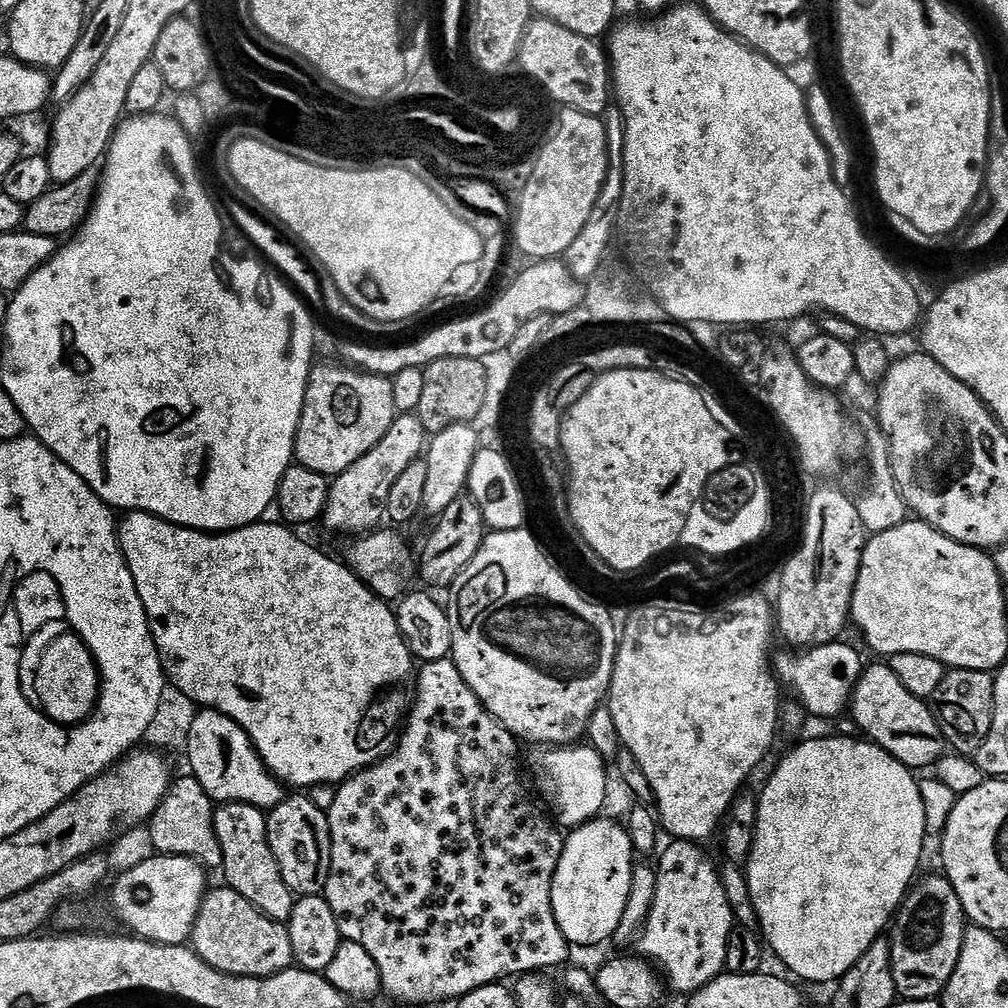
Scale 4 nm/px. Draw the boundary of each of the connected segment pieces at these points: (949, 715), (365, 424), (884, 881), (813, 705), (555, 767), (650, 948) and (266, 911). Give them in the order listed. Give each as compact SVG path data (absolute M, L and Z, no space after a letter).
M953 668L945 671L942 682L938 682L938 690L930 698L932 717L938 722L940 732L945 741L950 745L953 753L971 757L980 749L982 742L988 736L992 725L992 699L994 698L994 676L992 672L979 672L978 670L966 670L965 668Z
M324 364L313 367L308 374L308 389L304 395L302 414L296 431L295 459L299 467L309 468L318 474L335 478L346 471L362 454L366 454L390 430L392 421L398 413L394 406L394 390L392 381L387 376L372 376L369 372L361 372L351 366Z
M824 736L821 740L808 740L805 744L798 745L773 770L772 777L765 782L764 789L761 790L760 796L758 795L752 852L746 861L748 893L756 911L759 931L767 947L772 947L776 951L777 958L793 972L793 977L801 976L812 984L831 985L839 981L841 976L845 976L856 965L858 958L862 958L862 954L870 950L872 943L881 939L883 932L880 931L884 927L884 931L889 927L890 921L895 917L904 897L908 895L917 879L920 855L924 852L924 835L928 832L928 808L924 805L919 782L912 777L915 776L913 769L898 762L878 745L864 738L859 739L851 740L848 736Z
M845 642L819 644L816 648L805 648L800 651L784 650L780 657L774 660L774 676L781 685L792 688L795 699L805 713L812 716L836 716L840 711L849 707L852 693L856 691L856 683L860 680L862 663L860 656Z
M548 746L543 750L536 750L529 758L528 764L532 767L532 776L536 779L536 788L542 799L548 803L547 811L551 819L561 829L571 830L588 820L595 820L601 815L604 808L604 799L608 796L608 772L604 769L605 757L599 756L591 746Z
M676 840L659 853L654 902L635 941L640 951L637 953L659 969L667 987L669 984L684 998L722 975L726 946L734 927L723 879L700 848L703 847L691 840Z
M220 804L212 813L212 826L222 850L222 873L227 887L232 888L246 902L250 902L263 916L286 922L294 910L297 897L282 882L278 862L268 841L268 817L265 809L249 804Z

